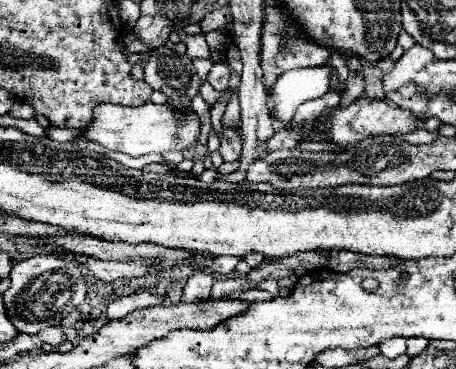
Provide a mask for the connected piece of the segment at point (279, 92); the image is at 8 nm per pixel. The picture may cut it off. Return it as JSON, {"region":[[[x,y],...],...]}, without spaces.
{"region":[[[331,65],[321,67],[307,67],[307,69],[293,69],[283,73],[275,85],[273,91],[269,91],[269,115],[273,121],[281,125],[289,125],[289,121],[295,115],[295,109],[309,101],[323,97],[331,91],[331,79],[337,73]]]}

